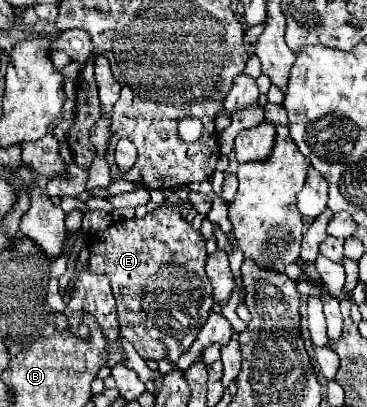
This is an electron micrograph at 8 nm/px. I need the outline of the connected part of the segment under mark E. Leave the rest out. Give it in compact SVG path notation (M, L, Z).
M162 204L144 218L110 224L94 234L90 270L108 274L118 310L120 336L132 342L144 360L168 360L174 366L192 346L214 304L204 272L206 240L180 214L178 206Z

